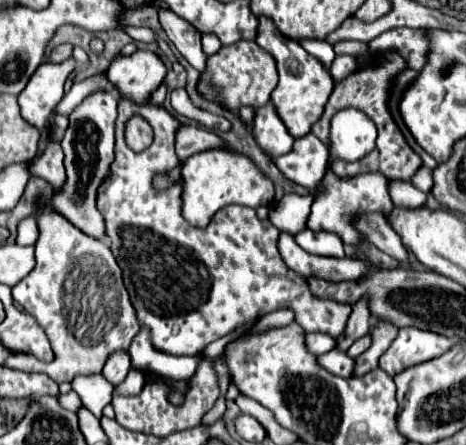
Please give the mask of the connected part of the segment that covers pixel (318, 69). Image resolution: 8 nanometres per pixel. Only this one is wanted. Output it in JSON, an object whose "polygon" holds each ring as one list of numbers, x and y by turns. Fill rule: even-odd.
{"polygon":[[260,17,260,37,256,37,256,43,276,59,280,79,270,97,272,105,276,107,276,113,286,123,286,129,290,131,292,137,296,137,296,139,304,137,306,133,310,133,312,123,316,119,320,119,320,115,324,111,324,103,328,101,328,95,332,93,334,81,332,81,328,69,324,69,318,59,308,55,304,51,304,47,300,47,298,41,284,37,270,19]]}

